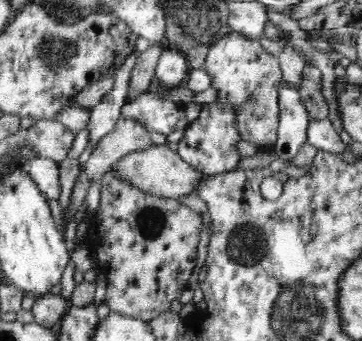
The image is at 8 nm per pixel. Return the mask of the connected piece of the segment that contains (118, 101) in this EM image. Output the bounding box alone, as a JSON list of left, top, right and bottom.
[86,49,139,149]

